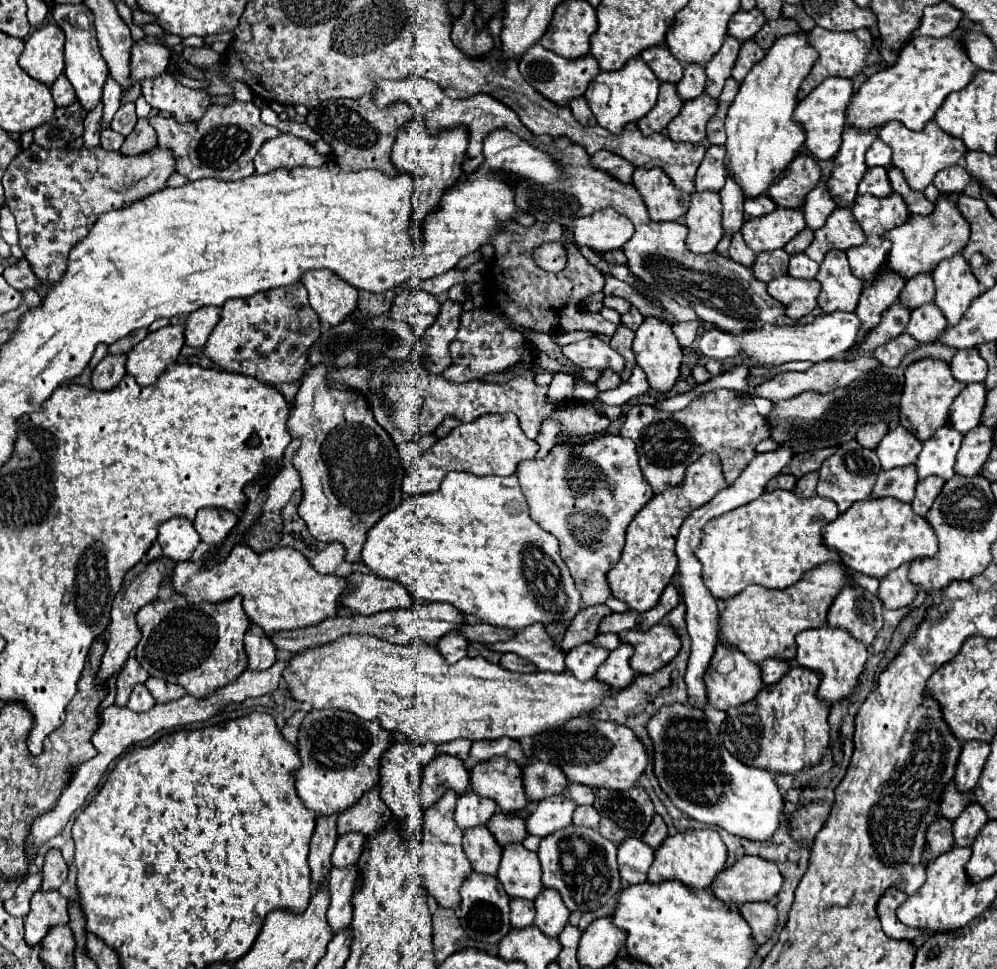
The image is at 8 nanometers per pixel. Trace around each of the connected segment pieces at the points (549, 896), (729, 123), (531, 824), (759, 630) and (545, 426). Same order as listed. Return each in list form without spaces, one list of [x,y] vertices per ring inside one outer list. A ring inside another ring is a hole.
[[[543,888],[541,894],[535,898],[535,926],[547,934],[547,936],[559,936],[561,930],[565,928],[567,920],[569,920],[569,910],[565,908],[565,902],[561,900],[561,896],[557,896],[557,892],[553,892],[553,888]]]
[[[797,32],[789,36],[781,36],[775,40],[773,48],[759,60],[729,106],[725,118],[727,132],[727,170],[729,178],[721,188],[723,202],[723,230],[727,234],[735,234],[743,226],[743,200],[745,196],[761,196],[767,192],[769,184],[787,168],[787,164],[799,154],[805,142],[805,130],[801,124],[793,120],[793,112],[797,106],[797,92],[803,78],[809,74],[811,66],[817,60],[817,50],[809,44],[807,32]],[[743,192],[745,196],[743,196]]]
[[[557,794],[549,796],[541,802],[537,802],[535,810],[527,818],[527,832],[535,836],[549,836],[559,828],[565,828],[571,824],[571,816],[575,812],[577,804],[569,800],[569,796]]]
[[[829,562],[809,570],[793,588],[771,590],[761,586],[749,586],[745,592],[725,600],[725,610],[719,614],[721,640],[741,650],[751,662],[761,664],[765,658],[793,660],[797,644],[795,636],[809,628],[825,626],[827,612],[841,592],[841,588],[855,586],[849,568],[839,562]]]
[[[549,416],[544,420],[541,426],[541,434],[536,439],[540,448],[535,459],[544,458],[548,454],[549,450],[553,448],[557,442],[557,435],[560,432],[560,427],[560,422],[554,417]]]

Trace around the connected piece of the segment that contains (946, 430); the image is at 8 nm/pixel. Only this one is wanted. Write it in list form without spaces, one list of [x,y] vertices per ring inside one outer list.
[[[951,424],[939,428],[933,438],[923,442],[923,450],[917,458],[917,474],[919,480],[927,478],[927,476],[941,476],[943,480],[949,480],[955,470],[955,456],[959,452],[963,434],[957,432]]]

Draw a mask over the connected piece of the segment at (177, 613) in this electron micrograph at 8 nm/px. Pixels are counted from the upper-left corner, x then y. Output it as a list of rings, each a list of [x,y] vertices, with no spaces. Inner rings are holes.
[[[175,592],[167,600],[155,600],[143,606],[137,612],[137,624],[143,634],[135,648],[139,664],[149,672],[149,676],[181,684],[187,694],[195,698],[203,698],[215,692],[215,688],[233,682],[245,668],[267,670],[273,666],[277,656],[277,648],[273,648],[273,642],[265,630],[257,626],[249,628],[249,618],[241,606],[241,596],[225,602],[189,604],[185,596]]]

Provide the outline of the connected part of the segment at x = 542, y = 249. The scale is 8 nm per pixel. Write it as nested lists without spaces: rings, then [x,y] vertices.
[[[561,242],[543,244],[535,250],[533,256],[535,256],[535,262],[547,272],[559,272],[565,268],[565,262],[567,262],[567,256],[565,256]]]

